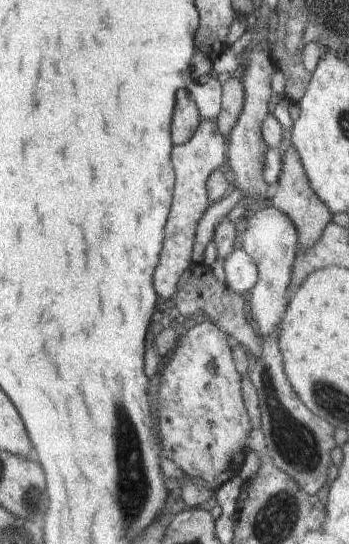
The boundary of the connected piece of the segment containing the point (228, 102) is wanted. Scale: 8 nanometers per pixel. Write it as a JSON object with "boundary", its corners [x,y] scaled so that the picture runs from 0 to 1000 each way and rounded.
{"boundary":[[[636,145],[636,193],[630,210],[616,217],[619,230],[630,246],[648,254],[659,250],[659,239],[673,224],[682,224],[682,213],[693,210],[691,164],[685,149],[676,145]]]}

